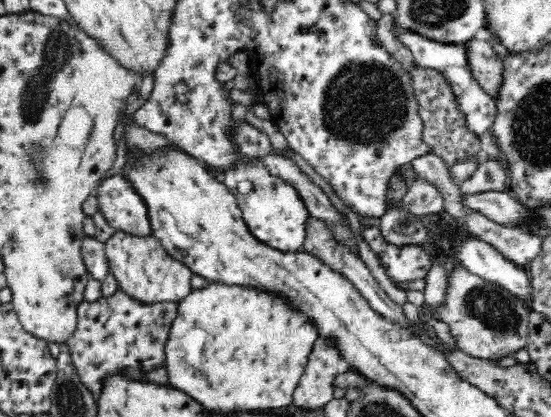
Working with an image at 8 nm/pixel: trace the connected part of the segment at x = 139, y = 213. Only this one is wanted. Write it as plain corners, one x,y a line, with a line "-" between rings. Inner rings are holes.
120,174
102,179
94,194
98,211
110,227
131,234
152,234
144,202

